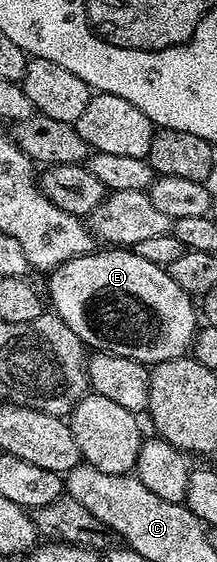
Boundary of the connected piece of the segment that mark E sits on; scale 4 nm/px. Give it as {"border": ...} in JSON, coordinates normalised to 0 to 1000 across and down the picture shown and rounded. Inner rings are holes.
{"border":[[[447,441],[424,452],[373,452],[267,473],[221,489],[226,530],[244,536],[240,557],[364,598],[396,617],[447,626],[525,630],[664,644],[700,655],[728,644],[829,637],[885,617],[917,585],[917,552],[889,546],[894,532],[806,498],[788,498],[756,472],[659,463],[659,456],[594,441]]]}

